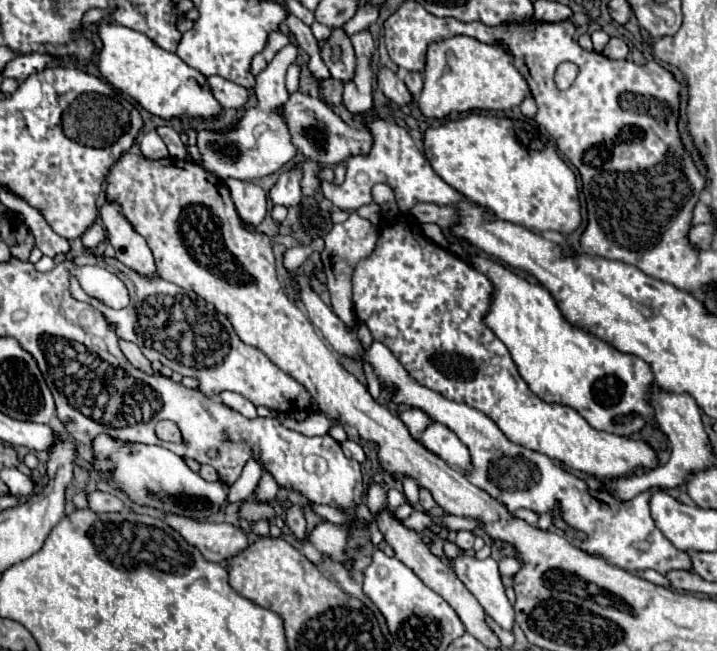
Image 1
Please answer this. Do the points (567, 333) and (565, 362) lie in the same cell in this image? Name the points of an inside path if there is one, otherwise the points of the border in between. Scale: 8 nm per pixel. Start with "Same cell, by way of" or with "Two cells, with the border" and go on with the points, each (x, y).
Same cell, by way of (561, 345)

